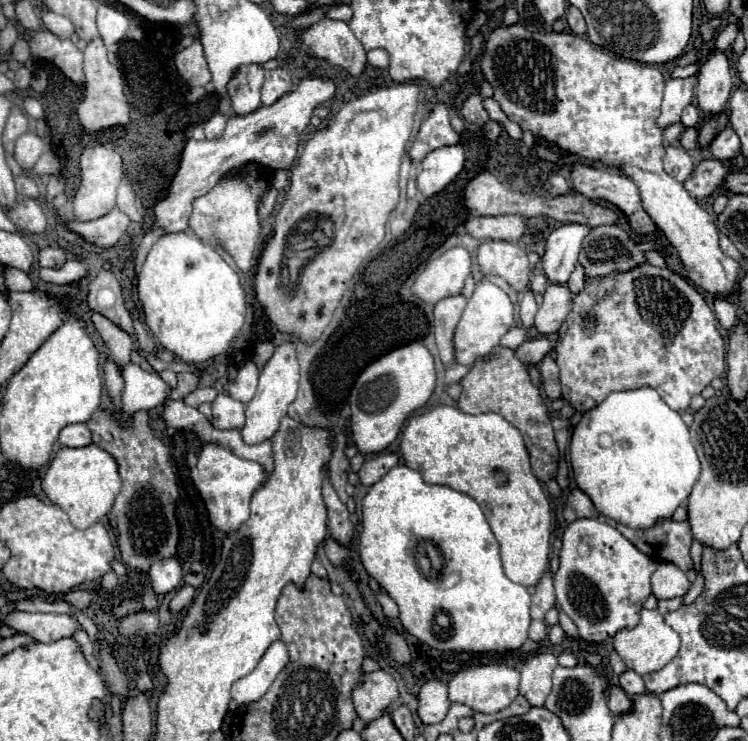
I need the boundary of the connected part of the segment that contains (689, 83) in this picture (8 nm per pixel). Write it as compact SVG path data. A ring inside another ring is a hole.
M696 77L688 79L668 79L664 89L664 101L662 101L662 113L656 119L656 125L660 129L666 129L674 123L680 123L682 109L692 101L694 95L694 81Z

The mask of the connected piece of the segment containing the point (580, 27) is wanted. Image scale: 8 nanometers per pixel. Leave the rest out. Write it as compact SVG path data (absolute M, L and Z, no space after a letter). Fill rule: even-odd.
M570 7L568 13L566 13L566 21L568 21L568 27L572 33L576 35L586 35L586 23L584 23L584 17L582 13L576 9L576 7Z

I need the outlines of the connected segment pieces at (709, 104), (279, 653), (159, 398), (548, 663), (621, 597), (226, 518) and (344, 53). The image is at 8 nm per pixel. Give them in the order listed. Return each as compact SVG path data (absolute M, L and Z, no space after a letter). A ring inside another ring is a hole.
M714 49L698 71L696 99L706 115L724 111L732 91L732 71L726 53Z
M274 641L268 647L268 651L264 653L264 657L258 663L258 667L250 675L242 677L240 681L236 681L232 685L230 711L236 711L242 705L258 701L268 691L268 687L272 685L276 675L286 667L286 663L288 663L286 645L282 641Z
M128 363L122 369L122 377L126 381L122 393L122 419L140 409L158 407L170 397L170 385L156 371L146 371L136 363Z
M538 653L538 655L530 657L524 663L522 681L520 681L520 693L534 707L544 705L552 689L552 671L558 667L558 661L552 653Z
M596 519L570 523L562 543L560 569L554 575L556 601L578 627L578 635L586 643L604 643L622 629L634 629L642 603L652 593L650 577L656 561L638 551L616 527Z
M204 443L198 455L198 465L192 469L190 477L206 503L210 521L218 529L232 533L250 517L250 497L264 483L266 471L258 461L242 459L228 447L218 443Z
M322 19L302 33L300 43L306 43L316 57L340 65L352 77L360 77L366 69L366 49L344 21Z

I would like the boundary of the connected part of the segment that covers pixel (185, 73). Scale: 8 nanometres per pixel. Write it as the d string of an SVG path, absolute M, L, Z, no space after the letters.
M198 39L174 57L174 65L176 65L180 77L192 87L204 87L212 81L202 43Z

